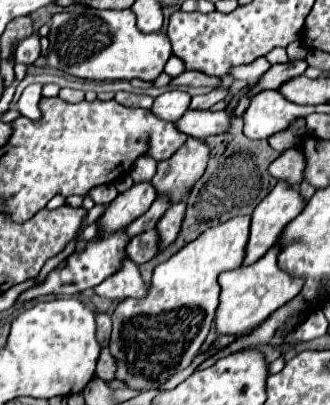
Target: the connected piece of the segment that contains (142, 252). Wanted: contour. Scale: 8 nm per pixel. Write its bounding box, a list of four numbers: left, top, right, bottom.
[127,230,159,264]

